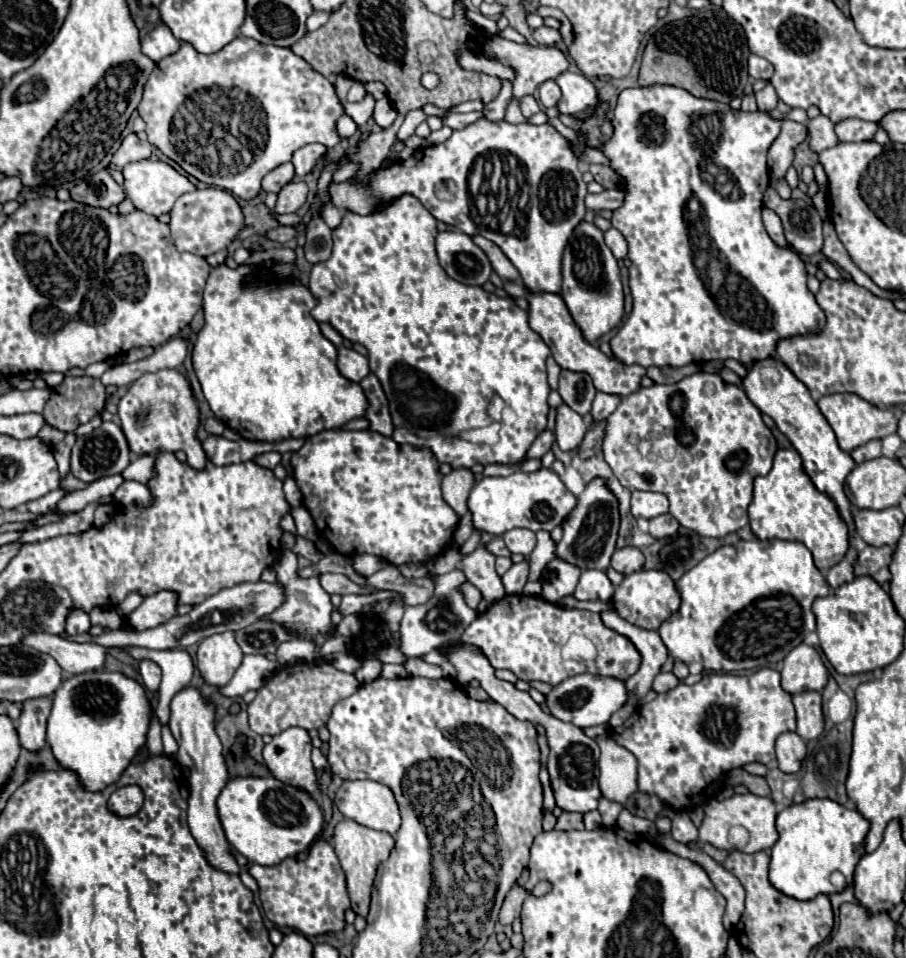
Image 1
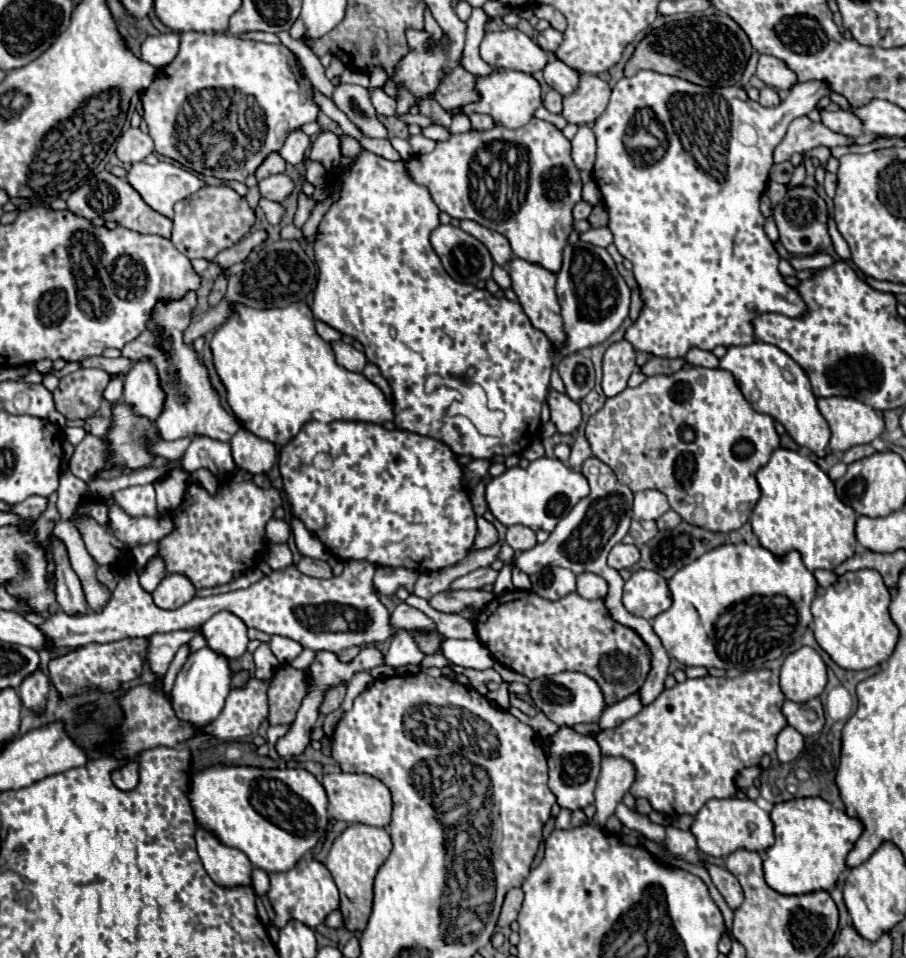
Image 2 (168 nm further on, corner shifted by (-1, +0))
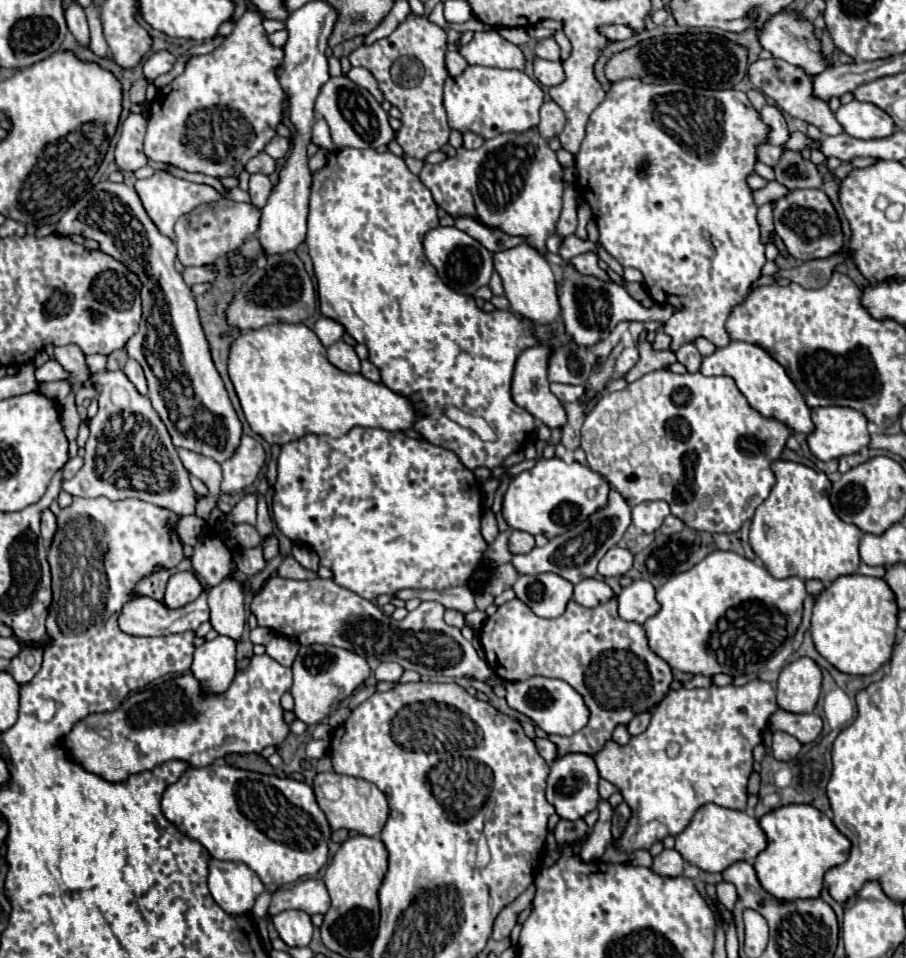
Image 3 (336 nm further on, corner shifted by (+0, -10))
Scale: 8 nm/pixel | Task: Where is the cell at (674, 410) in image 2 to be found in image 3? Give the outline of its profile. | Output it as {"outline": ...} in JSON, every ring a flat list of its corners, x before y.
{"outline":[[664,368,664,370,654,370,650,374,644,374,636,382,628,384,624,390,610,392,604,398,600,398,596,408,584,420,584,426,582,426,582,450,586,452,588,466,592,470,604,474,604,478,608,478,612,488,616,492,620,492,630,506,636,506,640,502,650,502,650,500,664,500,664,502,670,504,672,514,678,516,686,526,690,526,694,530,726,532,728,534,728,532,740,530,740,526,754,516,754,510,758,508,758,504,770,494,770,490,772,490,772,486,776,482,770,464,774,460,778,460,778,456,784,450,786,440,788,440,790,434,792,434,792,428,788,428,784,422,780,422,776,418,766,418,760,412,756,412,754,408,750,408,750,404,746,402,744,394,738,390,736,382,730,376,704,376,700,372,674,374,674,372]]}

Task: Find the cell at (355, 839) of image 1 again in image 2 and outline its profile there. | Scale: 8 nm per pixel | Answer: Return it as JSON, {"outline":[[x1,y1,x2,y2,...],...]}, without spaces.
{"outline":[[351,824,343,834,333,842,331,852,325,860,329,872,335,878,335,884,341,894,341,912,345,918,345,928,351,932,363,930,371,916,373,904,373,878,379,866,387,860,391,852,391,836,385,828,375,828,367,824]]}

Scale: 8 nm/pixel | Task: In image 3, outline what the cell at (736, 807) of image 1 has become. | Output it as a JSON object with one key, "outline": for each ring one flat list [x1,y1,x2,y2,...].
{"outline":[[704,804,694,814,692,822,676,836,676,850,686,862,698,866,706,872,724,872,730,864,744,860,754,862,754,858,764,850,766,834,760,830,758,820,740,810,728,810,716,804]]}

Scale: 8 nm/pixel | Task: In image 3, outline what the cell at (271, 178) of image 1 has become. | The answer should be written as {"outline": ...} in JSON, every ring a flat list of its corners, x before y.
{"outline":[[260,152,256,154,252,160,248,160,246,164,246,172,254,174,254,172,260,172,260,174,272,174,276,170,276,162,272,156,268,156,266,152]]}

